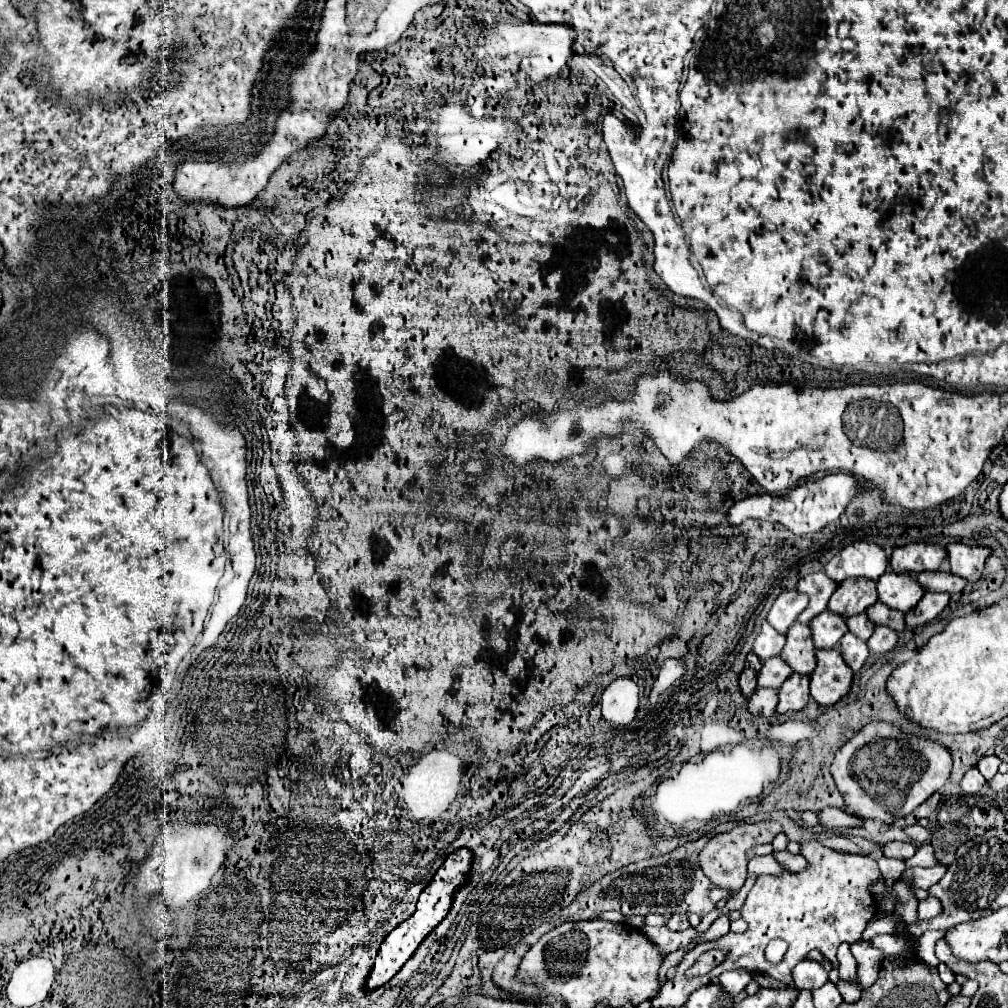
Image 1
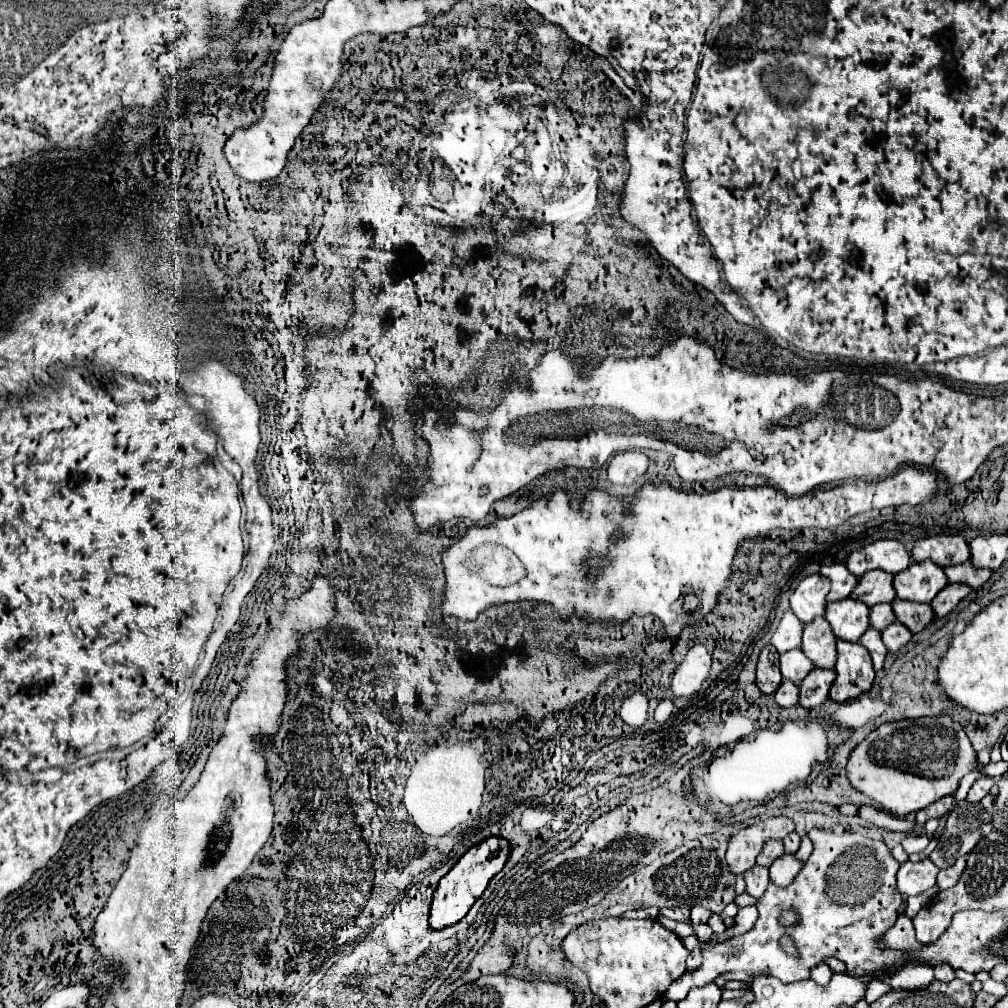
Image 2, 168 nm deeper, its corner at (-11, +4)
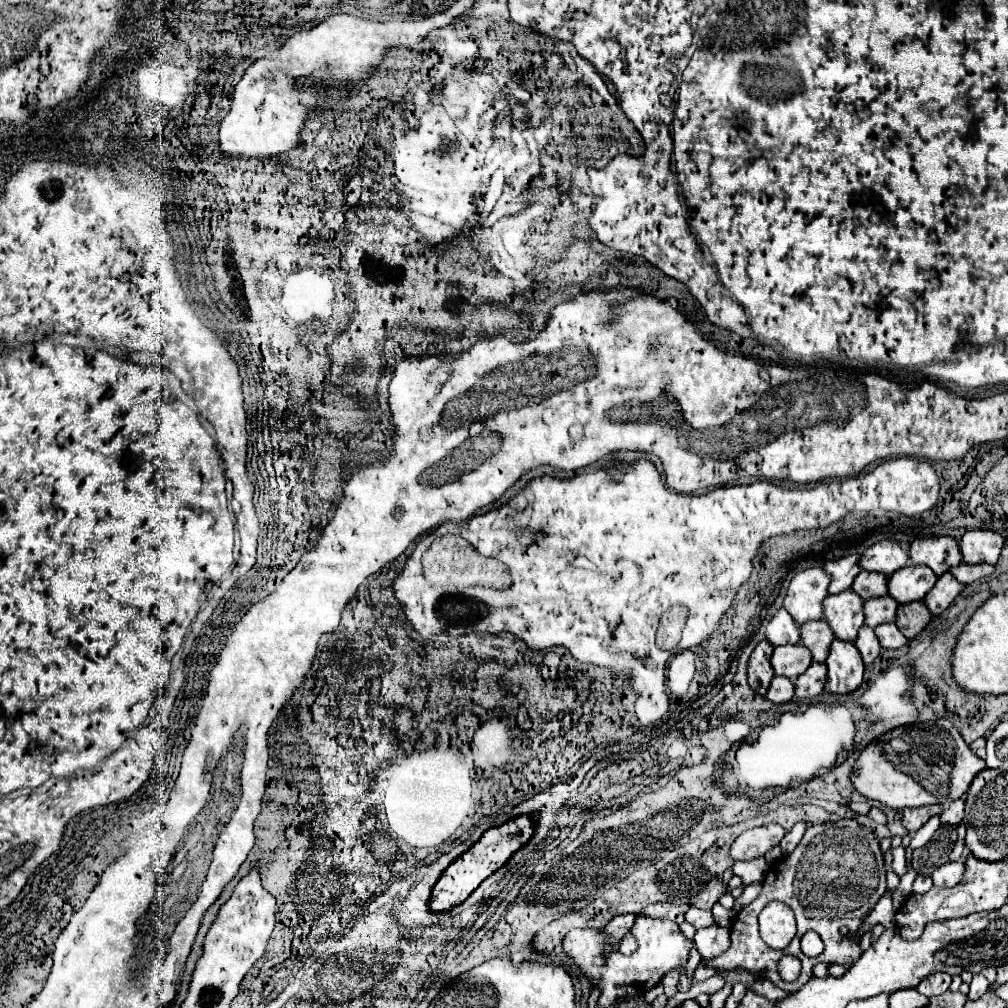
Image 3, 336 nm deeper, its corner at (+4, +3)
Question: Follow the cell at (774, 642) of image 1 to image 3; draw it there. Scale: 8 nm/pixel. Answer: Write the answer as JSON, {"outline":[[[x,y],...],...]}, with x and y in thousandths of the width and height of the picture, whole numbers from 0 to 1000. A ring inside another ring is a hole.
{"outline":[[[774,604],[760,622],[760,634],[772,642],[782,638],[794,638],[794,620],[780,604]]]}

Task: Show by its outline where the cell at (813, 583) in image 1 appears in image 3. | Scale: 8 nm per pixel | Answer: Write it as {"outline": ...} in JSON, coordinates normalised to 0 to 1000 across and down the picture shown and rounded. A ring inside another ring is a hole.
{"outline":[[[847,549],[847,551],[839,551],[835,555],[827,555],[827,557],[817,559],[817,566],[821,566],[821,570],[825,572],[825,578],[821,582],[823,588],[833,588],[833,586],[839,586],[845,582],[849,570],[855,566],[853,553],[855,551]]]}

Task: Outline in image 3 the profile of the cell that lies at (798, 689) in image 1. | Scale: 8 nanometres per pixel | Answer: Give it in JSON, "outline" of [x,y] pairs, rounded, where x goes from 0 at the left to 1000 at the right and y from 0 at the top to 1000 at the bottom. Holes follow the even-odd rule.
{"outline":[[[806,658],[792,674],[790,674],[790,691],[798,693],[798,691],[810,691],[817,686],[817,678],[819,678],[819,658]]]}

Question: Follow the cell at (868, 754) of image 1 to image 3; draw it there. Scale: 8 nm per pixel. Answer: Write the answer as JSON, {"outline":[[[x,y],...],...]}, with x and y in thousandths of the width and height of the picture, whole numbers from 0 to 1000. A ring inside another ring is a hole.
{"outline":[[[933,713],[891,721],[863,737],[849,755],[845,777],[851,787],[883,803],[917,801],[925,797],[938,801],[960,785],[964,773],[976,761],[976,753],[956,737],[950,723],[942,715]]]}

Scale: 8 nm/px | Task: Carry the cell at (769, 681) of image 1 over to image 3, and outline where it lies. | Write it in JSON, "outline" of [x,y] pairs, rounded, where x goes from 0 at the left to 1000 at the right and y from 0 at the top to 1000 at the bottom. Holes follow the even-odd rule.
{"outline":[[[794,638],[770,642],[768,650],[766,650],[768,668],[776,670],[776,672],[782,672],[786,676],[790,676],[790,672],[794,672],[804,662],[804,658],[806,658],[806,650]]]}

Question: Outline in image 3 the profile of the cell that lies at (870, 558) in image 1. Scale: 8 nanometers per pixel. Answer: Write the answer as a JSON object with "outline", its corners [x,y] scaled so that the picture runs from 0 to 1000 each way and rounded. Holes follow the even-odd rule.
{"outline":[[[873,537],[859,545],[855,551],[855,564],[885,570],[901,561],[901,549],[889,537]]]}

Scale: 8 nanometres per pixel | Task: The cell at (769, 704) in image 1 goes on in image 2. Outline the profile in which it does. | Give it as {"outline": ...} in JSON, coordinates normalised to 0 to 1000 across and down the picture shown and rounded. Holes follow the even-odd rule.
{"outline":[[[777,675],[775,681],[771,683],[771,687],[767,688],[771,700],[775,702],[783,702],[783,700],[789,700],[791,698],[791,692],[793,692],[793,683],[787,679],[787,677],[781,677]]]}

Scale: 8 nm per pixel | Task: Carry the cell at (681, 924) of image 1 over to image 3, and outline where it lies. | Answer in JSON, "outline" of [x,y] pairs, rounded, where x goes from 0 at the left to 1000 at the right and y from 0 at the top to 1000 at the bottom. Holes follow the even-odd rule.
{"outline":[[[685,900],[685,904],[681,906],[681,914],[683,914],[683,916],[687,916],[690,922],[710,918],[710,916],[708,916],[708,910],[706,910],[706,904],[692,902],[692,900]]]}

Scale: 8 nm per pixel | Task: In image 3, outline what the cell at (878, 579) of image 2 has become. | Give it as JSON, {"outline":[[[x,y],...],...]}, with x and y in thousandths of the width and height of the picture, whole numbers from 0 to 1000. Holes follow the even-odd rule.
{"outline":[[[853,566],[853,570],[847,574],[845,584],[855,592],[875,592],[881,590],[881,572],[873,568],[863,568],[863,566]]]}

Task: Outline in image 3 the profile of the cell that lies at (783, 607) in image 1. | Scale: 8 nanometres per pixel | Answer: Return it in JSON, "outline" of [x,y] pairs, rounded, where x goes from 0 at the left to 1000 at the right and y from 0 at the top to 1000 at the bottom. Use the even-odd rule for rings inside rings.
{"outline":[[[806,563],[794,566],[784,582],[778,596],[778,604],[790,614],[790,618],[800,618],[817,612],[815,596],[821,590],[823,572],[815,563]]]}

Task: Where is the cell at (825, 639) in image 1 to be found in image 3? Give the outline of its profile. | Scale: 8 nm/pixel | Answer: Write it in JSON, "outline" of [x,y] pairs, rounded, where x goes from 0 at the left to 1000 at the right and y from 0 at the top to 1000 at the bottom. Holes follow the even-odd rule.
{"outline":[[[835,586],[835,588],[829,588],[829,590],[821,590],[817,594],[817,610],[819,610],[819,616],[821,620],[825,622],[827,630],[835,636],[847,636],[849,630],[851,630],[851,624],[857,620],[857,604],[855,604],[857,596],[851,588],[847,586]]]}

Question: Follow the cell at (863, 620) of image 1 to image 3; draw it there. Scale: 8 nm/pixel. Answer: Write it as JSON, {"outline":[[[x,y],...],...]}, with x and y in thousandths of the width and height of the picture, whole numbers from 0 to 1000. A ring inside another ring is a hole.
{"outline":[[[883,590],[877,592],[865,592],[857,598],[857,610],[859,610],[859,620],[869,622],[873,618],[885,618],[889,614],[889,604],[891,596]]]}

